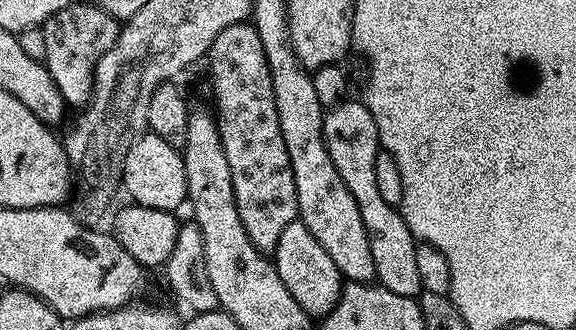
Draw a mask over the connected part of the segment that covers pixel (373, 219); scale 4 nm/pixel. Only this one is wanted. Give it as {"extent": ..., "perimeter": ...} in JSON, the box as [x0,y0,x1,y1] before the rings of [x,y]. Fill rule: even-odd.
{"extent":[325,100,423,298],"perimeter":[[[346,100],[326,113],[325,143],[339,176],[354,197],[355,203],[359,204],[359,213],[371,244],[371,255],[375,260],[376,281],[384,289],[399,296],[417,298],[423,290],[416,260],[419,243],[413,237],[411,228],[407,228],[400,209],[383,200],[382,193],[379,192],[378,181],[375,180],[375,160],[381,141],[377,135],[375,120],[371,120],[371,112],[367,112],[364,101]]]}

